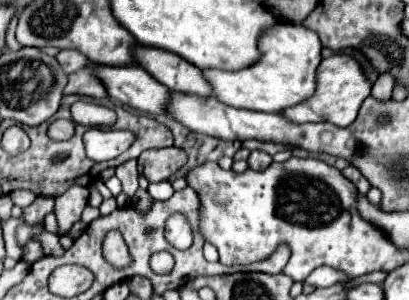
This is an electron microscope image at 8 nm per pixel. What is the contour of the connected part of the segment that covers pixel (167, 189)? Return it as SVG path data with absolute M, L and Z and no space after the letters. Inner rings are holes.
M164 180L164 182L150 182L148 194L154 200L164 200L164 198L170 198L174 194L174 190L172 190L172 184L168 180Z

